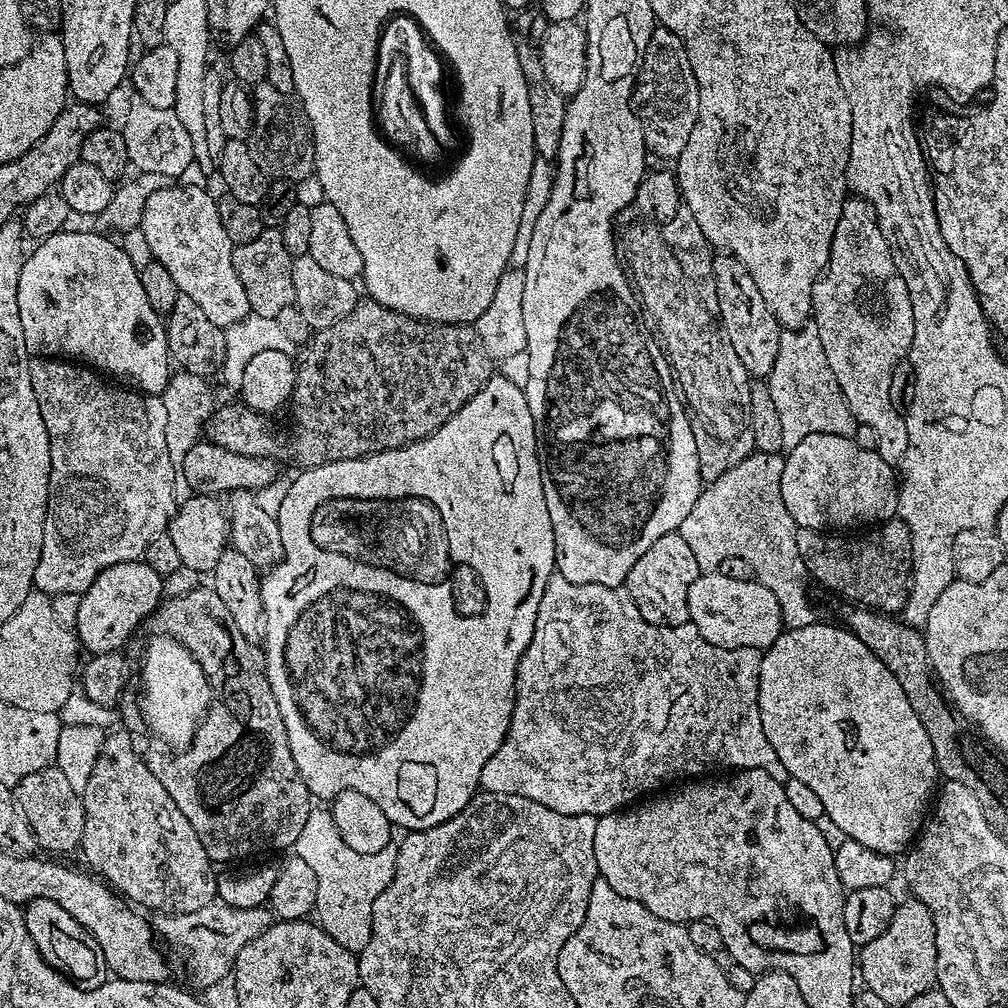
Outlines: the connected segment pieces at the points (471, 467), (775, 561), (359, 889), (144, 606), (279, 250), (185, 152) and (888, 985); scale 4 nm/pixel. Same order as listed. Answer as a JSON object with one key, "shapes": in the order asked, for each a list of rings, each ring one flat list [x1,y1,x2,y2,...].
{"shapes":[[[493,374,484,383,484,388,478,390,478,394,474,394,474,398,470,398,470,402,466,402,466,406,462,406,462,410,458,410,458,414,450,417,437,432,430,434,425,440,362,458,305,468,299,475,300,477,296,481,293,479,289,483,286,498,282,498,282,506,274,514,278,529,282,534,284,556,279,564,273,565,263,573,260,582,262,606,264,607,262,663,270,682,270,690,274,694,274,702,278,702,278,710,282,710,282,722,286,722,286,738,290,742,290,752,294,754,294,764,298,766,298,774,302,774,302,782,306,782,313,797,320,799,321,796,325,800,324,802,331,801,344,792,357,792,358,794,366,794,366,798,370,798,370,802,377,804,382,810,382,814,386,814,386,818,397,829,415,830,438,826,442,822,454,818,454,814,458,814,471,802,472,797,480,788,482,766,486,766,486,762,490,762,490,758,494,758,498,746,502,746,502,742,506,738,514,710,518,662,522,658,526,646,530,646,530,638,534,634,534,622,538,618,538,602,542,602,542,590,546,590,546,582,550,582,550,578,556,572,554,530,550,526,550,510,546,510,546,494,544,493,544,478,540,470,536,427,534,426,534,418,530,414,530,406,524,397,524,389,514,386,514,383,508,381,501,374]],[[753,452,738,466,726,470,717,480,701,487,694,510,678,529,686,538,701,573,717,571,720,562,738,555,746,558,755,572,755,579,775,594,788,628,801,628,817,623,816,608,808,601,804,576,809,575,804,559,798,554,798,525,780,497,780,475,784,469,781,453]],[[324,806,313,807,310,818,306,818,294,852,314,870,318,882,314,916,320,927,338,942,338,946,359,954,366,942,370,942,374,902,396,873,397,845,390,843,378,854,358,854,358,850,350,850,350,846,342,842,342,834,338,834,338,826,334,826,331,811,320,807]],[[143,559,118,562,104,568,92,585,82,593,81,606,78,607,74,631,88,654,120,652,123,644,136,632,136,627,159,609,164,600,164,577,158,574]],[[265,228,256,240,237,244,232,257,238,280,247,292,251,313,262,318,275,319,284,309,296,302,296,290,292,280,293,256,286,250,280,229]],[[139,96,133,99,122,123,129,163,138,172,159,172,181,177,188,168,191,169,194,158,191,139,175,109,157,108]],[[901,899,890,926,874,942,863,945,858,952,858,972,866,983,867,991,878,994,882,1002,907,1006,918,994,933,991,936,979,936,930,930,910,921,900]]]}

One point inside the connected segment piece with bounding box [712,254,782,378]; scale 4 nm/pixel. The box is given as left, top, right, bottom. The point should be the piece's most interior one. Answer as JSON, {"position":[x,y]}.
{"position":[752,327]}

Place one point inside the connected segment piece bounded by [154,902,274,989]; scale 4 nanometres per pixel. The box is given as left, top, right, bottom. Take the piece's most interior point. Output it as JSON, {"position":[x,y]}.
{"position":[208,941]}

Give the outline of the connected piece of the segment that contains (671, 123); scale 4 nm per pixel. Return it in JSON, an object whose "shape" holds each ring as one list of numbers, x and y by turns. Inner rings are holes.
{"shape":[[657,26,650,34,650,42,640,62,640,74,636,78,634,100,640,107,638,115,644,128,645,149,651,155,653,152,664,160,675,161,682,150,686,150,690,134,694,134,700,113,700,91,682,38,668,28]]}

